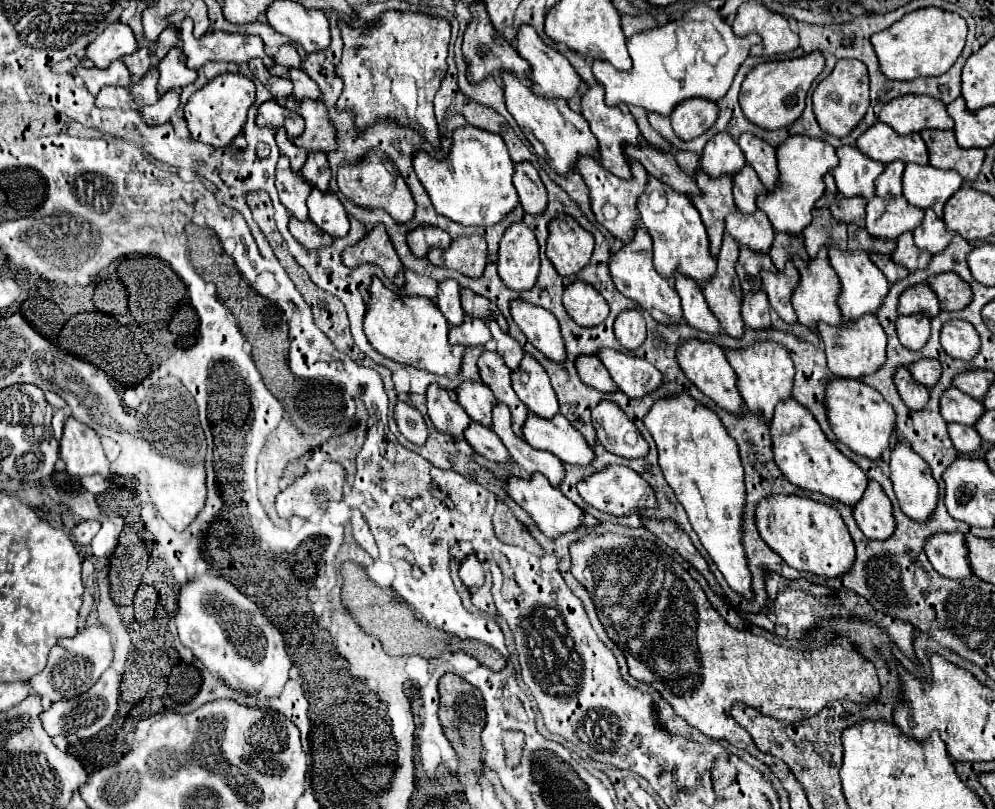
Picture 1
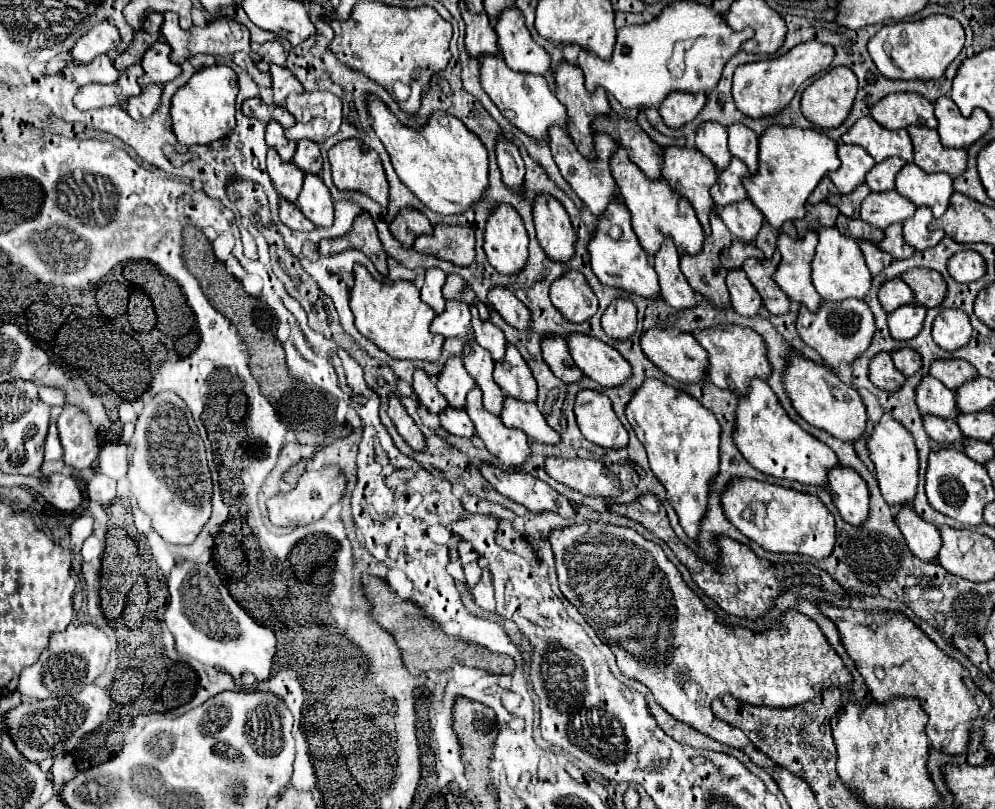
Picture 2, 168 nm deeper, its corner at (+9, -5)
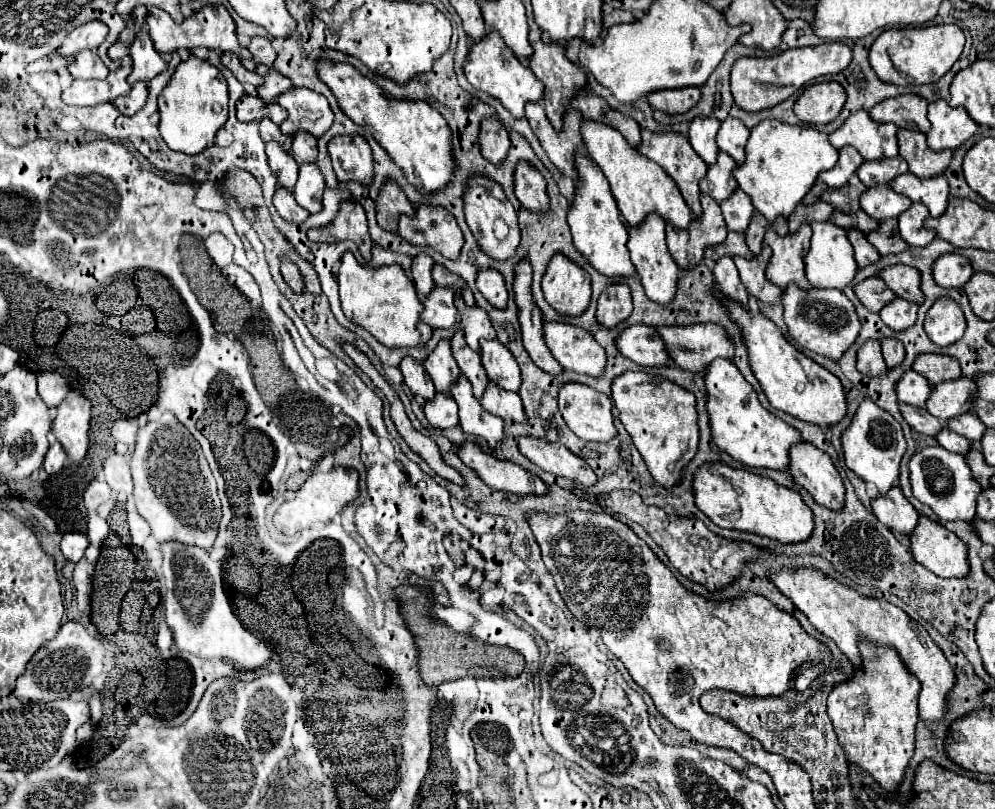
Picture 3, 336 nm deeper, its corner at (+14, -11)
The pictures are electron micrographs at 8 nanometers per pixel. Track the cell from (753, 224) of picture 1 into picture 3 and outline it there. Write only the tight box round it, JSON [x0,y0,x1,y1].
[720,189,754,233]

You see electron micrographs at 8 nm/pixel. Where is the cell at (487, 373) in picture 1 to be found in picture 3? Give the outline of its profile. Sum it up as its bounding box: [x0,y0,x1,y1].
[450,331,488,399]

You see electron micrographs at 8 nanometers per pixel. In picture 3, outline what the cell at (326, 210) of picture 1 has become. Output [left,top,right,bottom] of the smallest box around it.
[294,163,324,215]

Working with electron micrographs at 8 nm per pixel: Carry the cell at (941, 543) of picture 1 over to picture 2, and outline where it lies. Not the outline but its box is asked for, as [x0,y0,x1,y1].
[895,505,941,561]

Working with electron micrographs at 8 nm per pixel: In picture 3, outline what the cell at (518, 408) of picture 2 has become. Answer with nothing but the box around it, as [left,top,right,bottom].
[480,383,526,423]

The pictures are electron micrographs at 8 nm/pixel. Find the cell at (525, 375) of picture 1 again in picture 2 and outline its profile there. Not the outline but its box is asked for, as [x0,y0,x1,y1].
[493,343,537,401]

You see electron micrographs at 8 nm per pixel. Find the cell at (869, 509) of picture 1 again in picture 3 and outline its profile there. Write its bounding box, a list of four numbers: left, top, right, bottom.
[790,443,846,511]

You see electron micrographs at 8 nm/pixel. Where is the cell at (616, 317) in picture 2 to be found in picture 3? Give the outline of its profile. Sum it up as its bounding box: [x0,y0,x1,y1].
[596,285,632,329]

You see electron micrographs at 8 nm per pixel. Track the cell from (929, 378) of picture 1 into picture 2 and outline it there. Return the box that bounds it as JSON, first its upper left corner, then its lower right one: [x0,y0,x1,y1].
[891,347,921,377]

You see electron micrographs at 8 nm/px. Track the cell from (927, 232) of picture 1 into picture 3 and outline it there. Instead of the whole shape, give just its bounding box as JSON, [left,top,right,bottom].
[898,203,936,247]

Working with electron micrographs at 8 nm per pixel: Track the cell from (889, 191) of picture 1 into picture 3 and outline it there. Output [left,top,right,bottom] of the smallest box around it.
[858,155,908,187]

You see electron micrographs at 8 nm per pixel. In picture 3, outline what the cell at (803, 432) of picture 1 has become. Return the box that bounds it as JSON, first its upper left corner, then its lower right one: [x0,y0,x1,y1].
[704,359,802,471]

